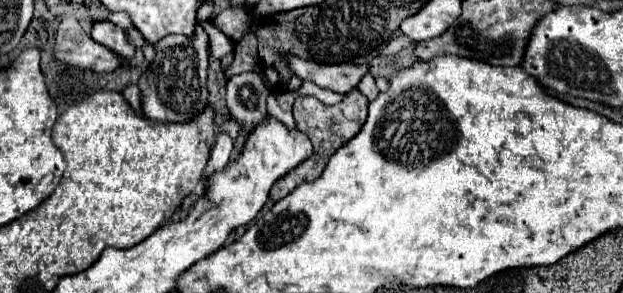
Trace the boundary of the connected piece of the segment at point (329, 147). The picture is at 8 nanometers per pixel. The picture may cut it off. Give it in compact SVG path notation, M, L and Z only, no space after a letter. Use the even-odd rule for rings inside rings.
M350 90L342 102L334 104L334 106L326 106L322 104L318 98L312 98L312 96L306 96L306 98L298 98L296 104L294 104L294 120L296 120L296 128L300 128L312 142L314 146L314 154L312 158L308 158L306 162L302 162L296 170L292 170L290 174L286 174L284 178L280 178L274 186L272 186L272 192L270 192L270 198L272 200L282 200L284 196L288 196L298 184L302 182L312 182L316 178L320 178L320 174L324 172L328 160L332 158L332 154L336 154L338 148L342 148L348 140L352 140L362 124L366 122L366 116L368 116L368 100L360 94L360 90Z

